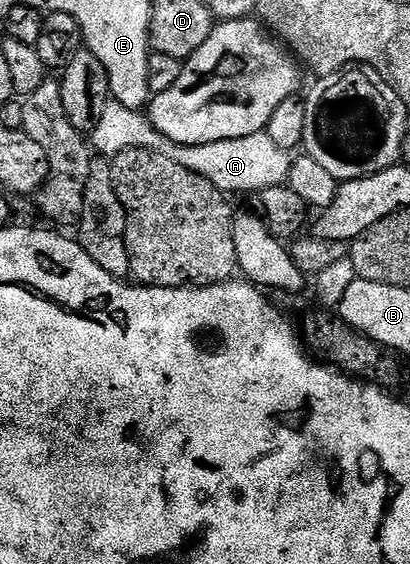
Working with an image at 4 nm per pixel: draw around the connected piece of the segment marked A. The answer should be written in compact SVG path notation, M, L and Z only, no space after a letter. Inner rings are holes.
M109 98L106 110L102 113L102 121L98 121L94 138L96 138L96 143L94 139L95 150L101 156L111 157L119 151L125 151L131 147L146 149L147 151L157 151L166 157L170 157L170 161L178 161L178 165L183 165L184 168L198 173L198 177L206 177L219 191L225 193L233 193L232 191L253 191L253 193L259 193L265 191L268 187L279 187L287 180L293 161L293 156L289 152L278 149L278 145L274 145L274 141L270 141L270 137L264 131L259 131L250 137L242 137L241 139L214 141L210 145L182 145L181 143L175 143L154 129L147 114L126 109L126 105L122 105L117 99L113 98Z

